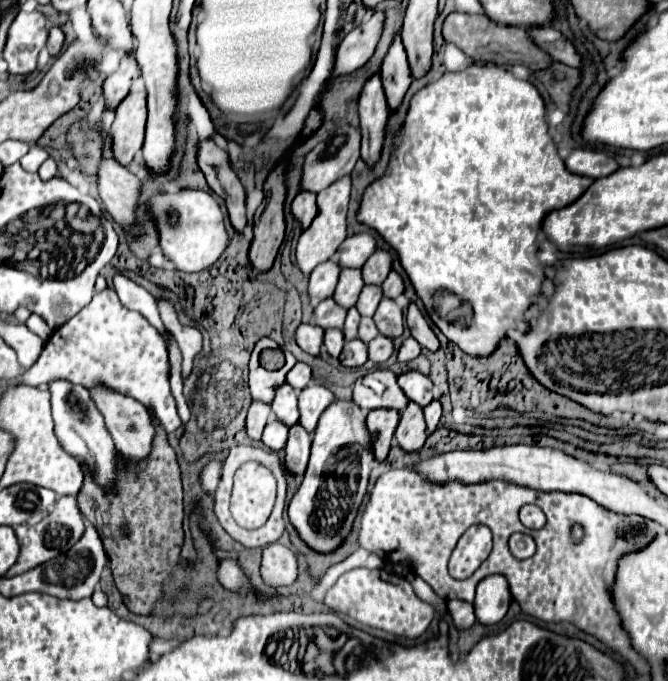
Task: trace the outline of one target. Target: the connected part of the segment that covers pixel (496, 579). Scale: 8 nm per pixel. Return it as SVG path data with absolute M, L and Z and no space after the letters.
M490 574L484 580L480 580L476 588L476 620L480 624L496 624L504 618L508 612L508 606L512 602L512 592L508 586L506 576L502 574Z

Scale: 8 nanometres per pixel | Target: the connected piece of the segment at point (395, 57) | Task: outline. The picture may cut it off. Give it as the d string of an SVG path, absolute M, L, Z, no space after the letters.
M400 36L394 38L394 42L392 42L388 54L386 54L380 78L382 78L382 88L384 88L384 94L386 94L388 108L390 108L390 112L396 112L398 106L402 104L410 84L412 84L408 60L406 60L406 52L402 48Z

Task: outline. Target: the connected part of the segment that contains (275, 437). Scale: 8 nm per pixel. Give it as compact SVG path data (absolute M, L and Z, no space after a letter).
M270 420L264 428L264 436L262 436L262 442L272 448L274 452L282 450L286 446L286 440L288 440L288 426L282 424L280 420Z

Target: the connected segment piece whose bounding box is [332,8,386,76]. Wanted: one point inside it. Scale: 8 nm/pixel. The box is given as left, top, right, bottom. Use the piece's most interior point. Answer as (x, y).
(356, 48)

